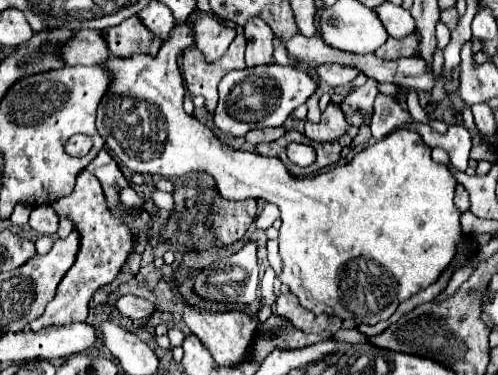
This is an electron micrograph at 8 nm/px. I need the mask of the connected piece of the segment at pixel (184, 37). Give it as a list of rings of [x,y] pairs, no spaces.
[[[184,22],[182,26],[176,26],[172,30],[158,56],[108,56],[104,66],[110,72],[110,86],[104,102],[96,112],[96,128],[106,140],[108,152],[112,152],[132,172],[172,178],[202,170],[216,180],[218,192],[226,200],[262,198],[276,204],[282,218],[282,232],[278,236],[282,274],[278,274],[278,280],[286,284],[290,292],[298,296],[300,304],[312,310],[316,316],[326,312],[336,314],[342,320],[352,318],[356,320],[356,324],[378,324],[380,320],[388,320],[396,312],[400,302],[408,300],[410,296],[438,280],[438,276],[454,258],[456,242],[462,234],[462,212],[454,206],[452,200],[456,188],[454,176],[448,172],[446,164],[438,164],[430,158],[430,148],[422,142],[418,132],[400,128],[356,154],[354,160],[344,166],[330,168],[312,178],[294,178],[280,158],[234,150],[222,144],[204,124],[184,112],[182,102],[186,88],[176,58],[184,52],[186,46],[192,44],[192,30],[188,22]]]

